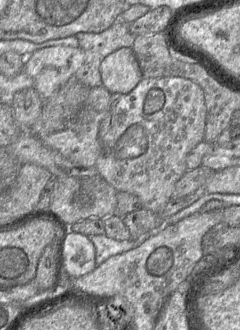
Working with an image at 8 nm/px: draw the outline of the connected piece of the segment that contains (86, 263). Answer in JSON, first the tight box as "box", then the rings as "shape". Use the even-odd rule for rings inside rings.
{"box":[62,229,96,278],"shape":[[[69,229],[62,244],[62,266],[70,278],[80,277],[96,268],[95,247],[83,234]]]}

